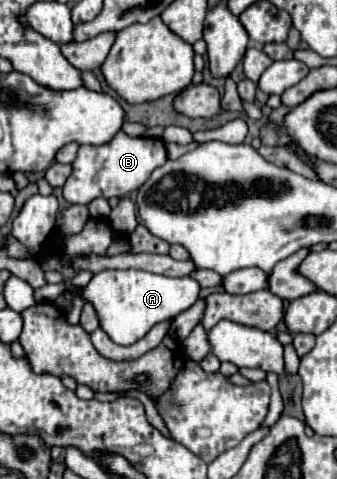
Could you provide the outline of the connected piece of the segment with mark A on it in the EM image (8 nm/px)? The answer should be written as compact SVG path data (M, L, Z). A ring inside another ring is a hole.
M102 270L94 274L84 288L68 284L68 290L80 292L80 296L94 306L100 328L110 336L110 340L122 346L130 346L144 338L154 324L170 320L176 314L188 310L198 300L200 286L194 278L188 276L170 278L144 270Z

